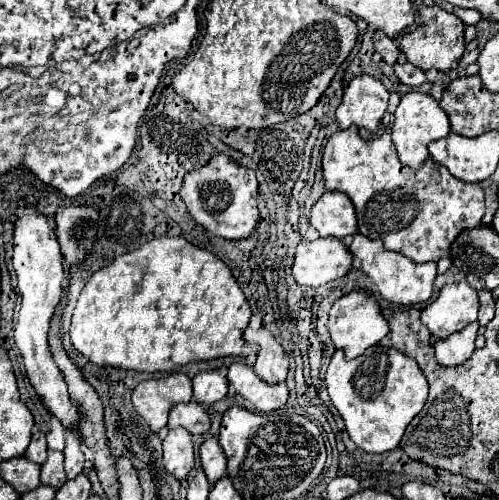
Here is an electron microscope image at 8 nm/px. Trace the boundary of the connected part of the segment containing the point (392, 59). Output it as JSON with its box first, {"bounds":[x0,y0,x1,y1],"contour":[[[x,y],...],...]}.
{"bounds":[374,31,398,65],"contour":[[[376,31],[376,35],[374,35],[374,49],[382,55],[382,59],[386,61],[386,63],[390,63],[390,65],[394,65],[396,63],[396,59],[398,59],[398,47],[396,47],[396,43],[388,37],[388,35],[384,35],[384,31]]]}

